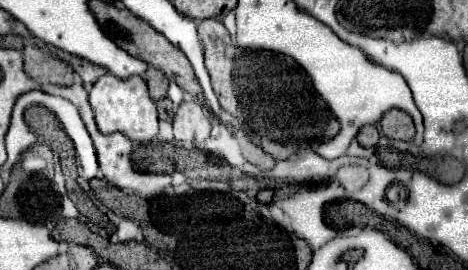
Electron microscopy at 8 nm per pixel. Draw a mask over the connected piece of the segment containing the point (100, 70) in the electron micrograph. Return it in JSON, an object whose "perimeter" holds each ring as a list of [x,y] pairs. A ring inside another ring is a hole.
{"perimeter":[[[72,57],[70,65],[72,65],[72,69],[82,77],[82,81],[84,81],[86,85],[92,85],[96,79],[100,79],[102,75],[108,73],[106,67],[94,65],[94,63],[90,63],[90,61],[86,61],[86,59],[80,59],[80,57]]]}

